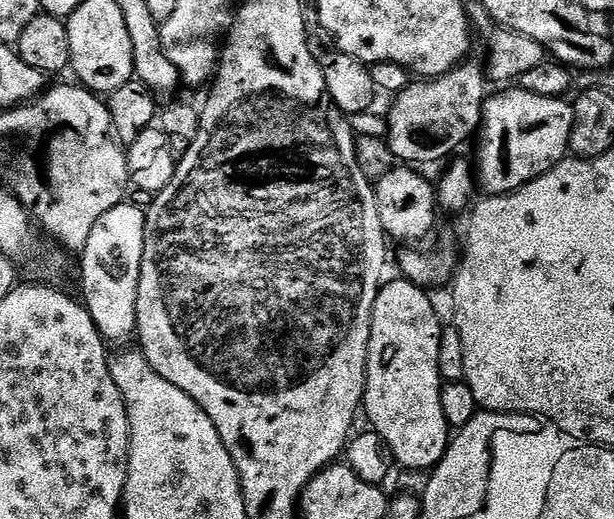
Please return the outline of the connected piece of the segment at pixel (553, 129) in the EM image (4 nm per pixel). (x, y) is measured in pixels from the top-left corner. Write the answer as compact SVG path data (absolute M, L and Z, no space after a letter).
M510 86L507 92L499 96L491 95L486 105L482 107L482 126L477 133L478 164L476 160L476 180L483 193L492 196L503 196L515 192L520 186L548 174L559 164L567 159L570 152L570 135L574 110L571 101L557 96L541 96L517 86Z

